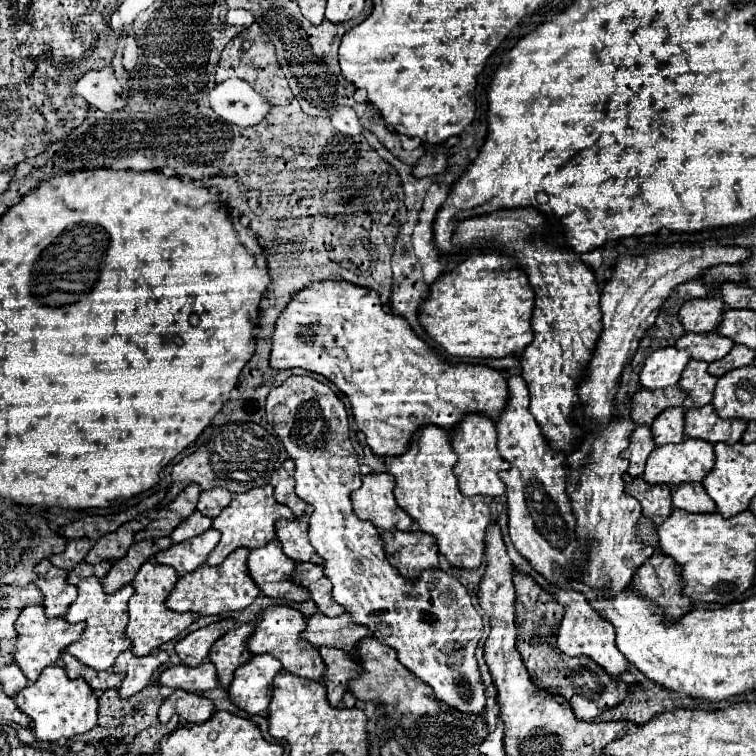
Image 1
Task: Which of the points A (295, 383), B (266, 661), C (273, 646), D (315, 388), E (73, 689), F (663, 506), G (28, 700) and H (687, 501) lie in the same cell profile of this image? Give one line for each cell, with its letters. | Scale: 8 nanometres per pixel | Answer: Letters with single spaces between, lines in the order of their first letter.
A D
B
C
E G
F
H

